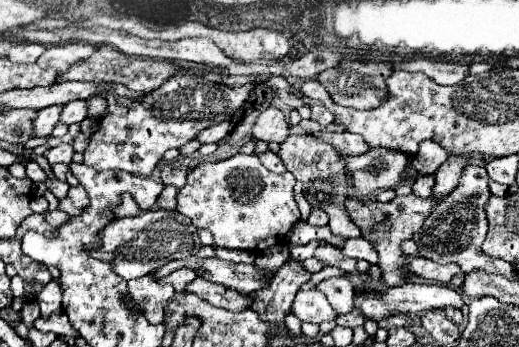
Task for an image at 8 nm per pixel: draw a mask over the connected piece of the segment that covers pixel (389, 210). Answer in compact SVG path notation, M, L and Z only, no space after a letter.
M414 194L404 196L404 198L396 196L388 204L362 202L362 204L358 204L358 208L356 208L356 200L346 200L346 210L348 210L348 216L350 216L352 224L356 224L360 228L362 236L366 240L370 240L380 254L378 266L382 268L382 278L388 286L406 284L404 276L408 276L408 270L406 270L406 260L408 258L400 252L400 244L402 244L402 240L410 238L422 226L426 216L430 216L434 204L438 204L438 200L434 200L432 196L430 198L420 198L420 196L414 196Z

